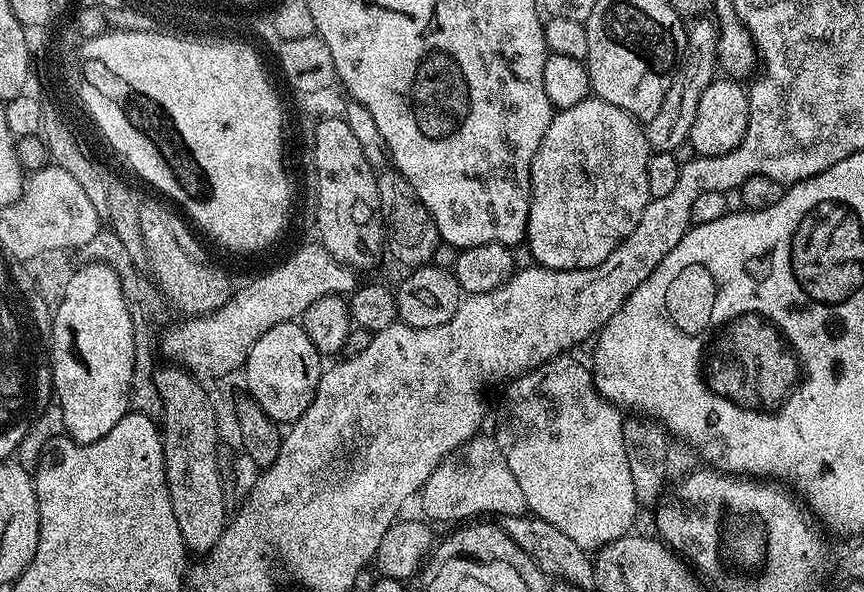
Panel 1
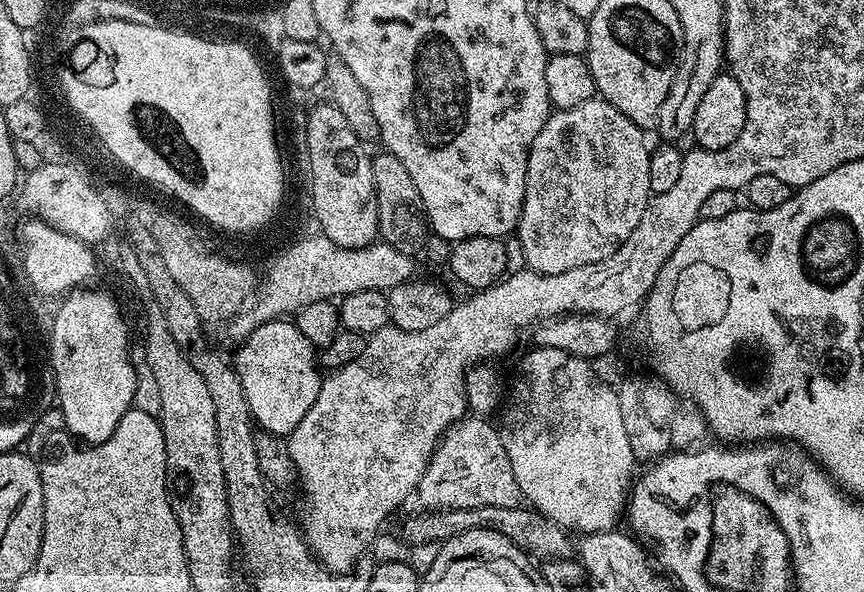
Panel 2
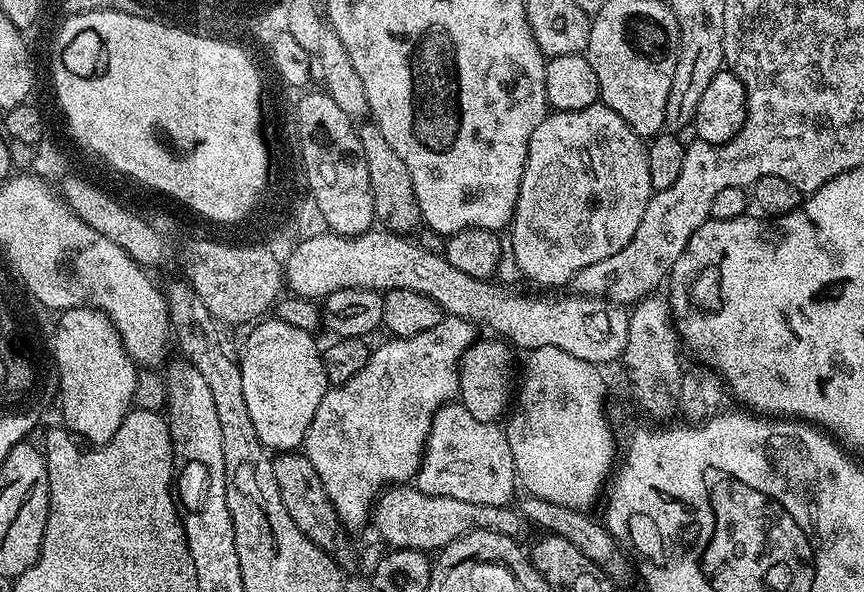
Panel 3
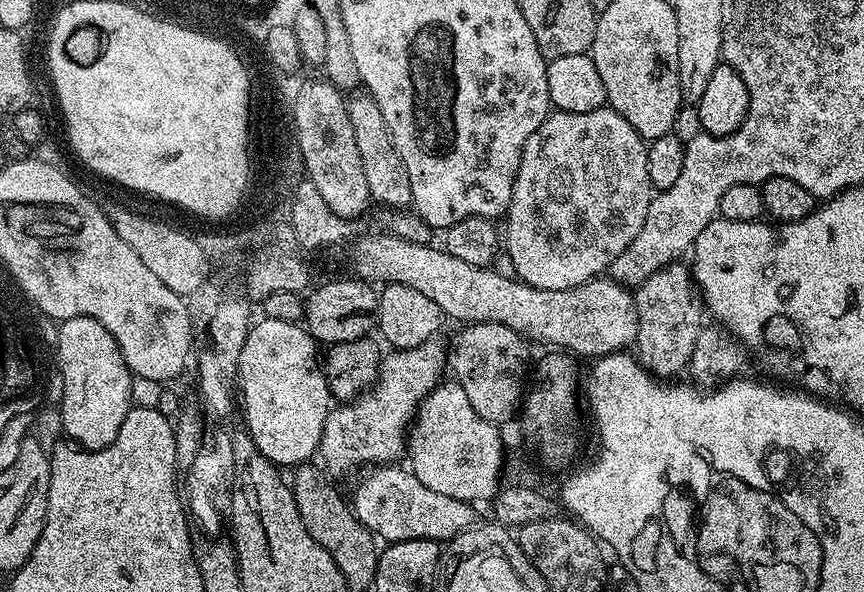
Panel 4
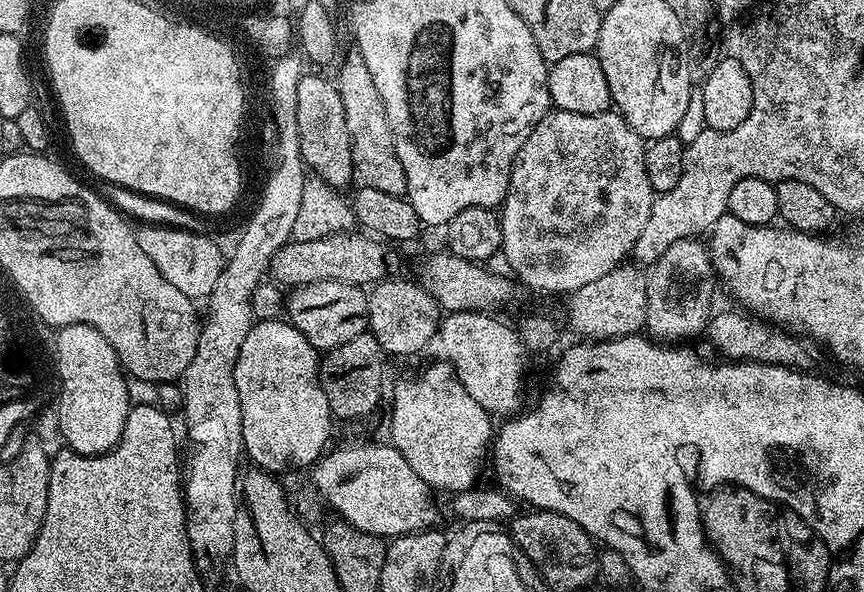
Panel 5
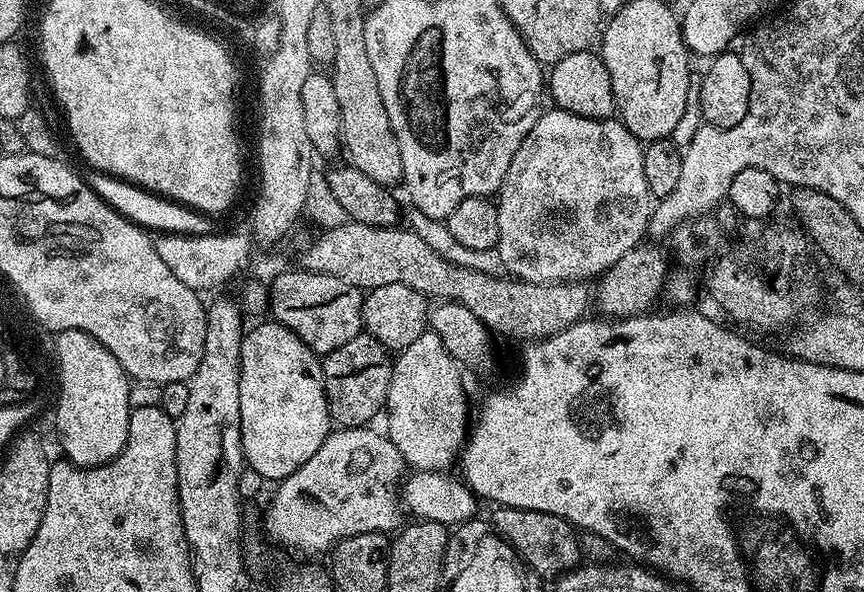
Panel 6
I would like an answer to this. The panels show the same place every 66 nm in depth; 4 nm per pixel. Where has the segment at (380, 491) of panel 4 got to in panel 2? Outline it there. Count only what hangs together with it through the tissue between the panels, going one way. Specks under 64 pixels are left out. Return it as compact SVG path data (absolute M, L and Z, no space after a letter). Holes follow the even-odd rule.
M482 506L481 508L467 508L466 510L419 510L413 516L404 520L404 525L398 529L399 535L405 544L411 546L422 543L440 544L443 541L454 538L471 528L485 528L501 532L514 546L531 554L533 557L540 556L541 561L559 560L573 555L573 541L568 541L569 533L550 518L536 511L531 506L511 508L510 506ZM536 555L536 556L535 556Z

